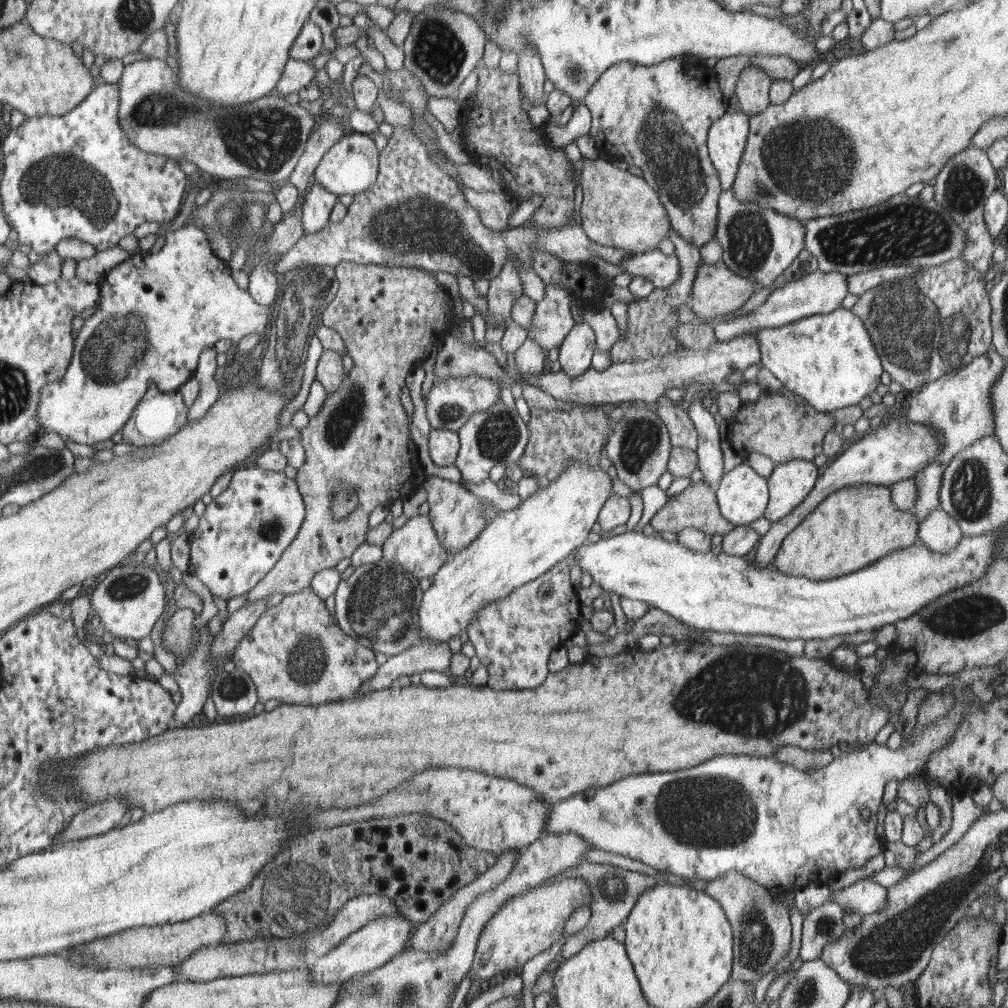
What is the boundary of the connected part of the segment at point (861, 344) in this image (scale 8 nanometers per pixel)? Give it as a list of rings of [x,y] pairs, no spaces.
[[[840,306],[828,314],[812,315],[803,319],[782,325],[778,328],[754,330],[748,335],[754,335],[761,352],[761,365],[770,370],[790,392],[802,396],[808,405],[818,412],[830,413],[834,410],[853,409],[859,402],[877,395],[883,365],[877,356],[877,350],[872,344],[870,334],[862,322],[862,317],[854,314],[852,309]]]

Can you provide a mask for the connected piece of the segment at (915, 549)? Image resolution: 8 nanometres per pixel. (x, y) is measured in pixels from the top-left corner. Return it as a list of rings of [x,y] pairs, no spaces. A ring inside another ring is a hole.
[[[1004,523],[978,536],[963,535],[958,545],[946,553],[932,551],[918,541],[912,546],[892,551],[856,572],[828,580],[786,575],[772,565],[754,567],[742,556],[698,553],[678,542],[668,542],[661,536],[646,536],[631,528],[623,534],[601,538],[594,543],[584,542],[576,548],[574,560],[582,572],[588,572],[593,582],[601,586],[605,595],[618,594],[630,600],[644,601],[694,629],[714,630],[721,633],[765,634],[786,640],[827,639],[836,634],[857,639],[864,630],[880,629],[886,624],[894,624],[906,619],[930,602],[940,599],[940,596],[982,578],[988,566],[997,562],[996,552],[1000,550],[1006,526],[1007,524]]]

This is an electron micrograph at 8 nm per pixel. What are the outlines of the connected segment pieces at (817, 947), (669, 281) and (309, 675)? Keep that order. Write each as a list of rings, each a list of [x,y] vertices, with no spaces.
[[[828,901],[812,908],[803,917],[799,956],[804,962],[820,959],[826,943],[838,940],[844,934],[844,912],[836,901]]]
[[[658,249],[632,254],[618,266],[631,277],[646,277],[655,289],[668,289],[680,280],[681,262],[676,256],[665,256]]]
[[[310,586],[300,592],[285,595],[278,605],[266,609],[250,632],[240,639],[231,658],[235,666],[248,673],[255,682],[259,690],[260,703],[278,700],[282,704],[310,706],[346,700],[357,696],[362,684],[368,682],[378,672],[378,664],[374,660],[375,653],[358,640],[350,638],[340,628],[338,620],[336,626],[332,624],[322,597],[316,596],[316,592],[312,592]]]

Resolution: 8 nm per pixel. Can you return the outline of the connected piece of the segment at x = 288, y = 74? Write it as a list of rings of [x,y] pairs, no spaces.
[[[290,58],[284,66],[283,76],[280,76],[275,93],[281,96],[296,94],[306,88],[316,76],[316,67],[308,61],[299,61]]]

